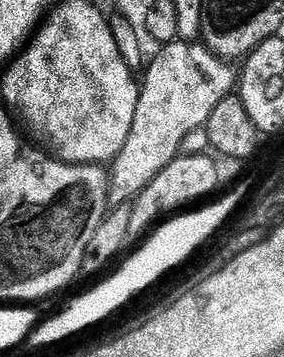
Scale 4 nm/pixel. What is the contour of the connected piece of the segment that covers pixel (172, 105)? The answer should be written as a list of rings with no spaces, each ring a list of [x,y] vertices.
[[[174,40],[171,46],[166,46],[154,59],[150,62],[150,67],[146,70],[146,79],[141,79],[140,89],[138,91],[138,103],[136,104],[136,116],[132,120],[132,132],[128,132],[128,140],[124,140],[124,148],[120,148],[120,152],[114,157],[114,161],[108,170],[110,180],[110,196],[108,199],[109,205],[125,207],[127,204],[133,203],[140,192],[144,192],[144,188],[148,188],[148,184],[152,184],[152,180],[156,180],[156,176],[160,176],[160,172],[164,172],[164,168],[168,168],[168,164],[172,164],[174,159],[179,157],[180,151],[183,149],[182,141],[189,136],[193,130],[198,130],[210,117],[219,113],[223,100],[230,95],[233,95],[236,90],[236,70],[233,65],[227,64],[223,59],[215,56],[210,50],[206,49],[205,45],[195,44],[190,40]]]

